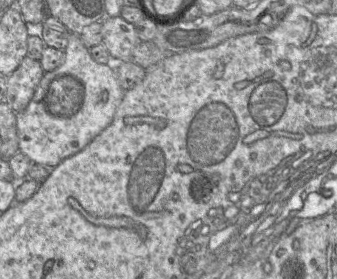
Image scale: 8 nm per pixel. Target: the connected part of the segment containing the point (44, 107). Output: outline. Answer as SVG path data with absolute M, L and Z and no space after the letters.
M69 33L63 63L45 72L27 107L17 112L19 152L33 163L55 168L83 150L112 122L125 91L112 64L94 61L79 35Z

